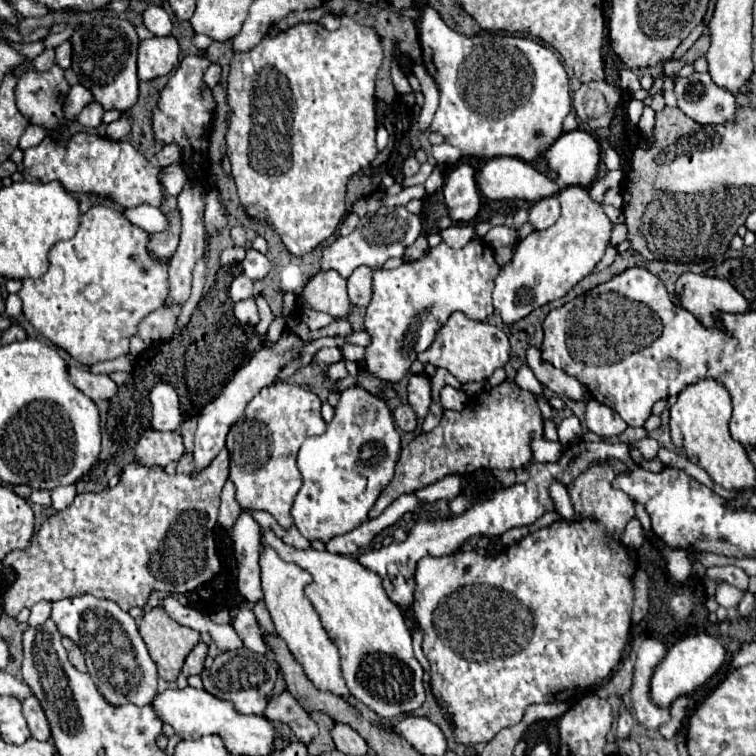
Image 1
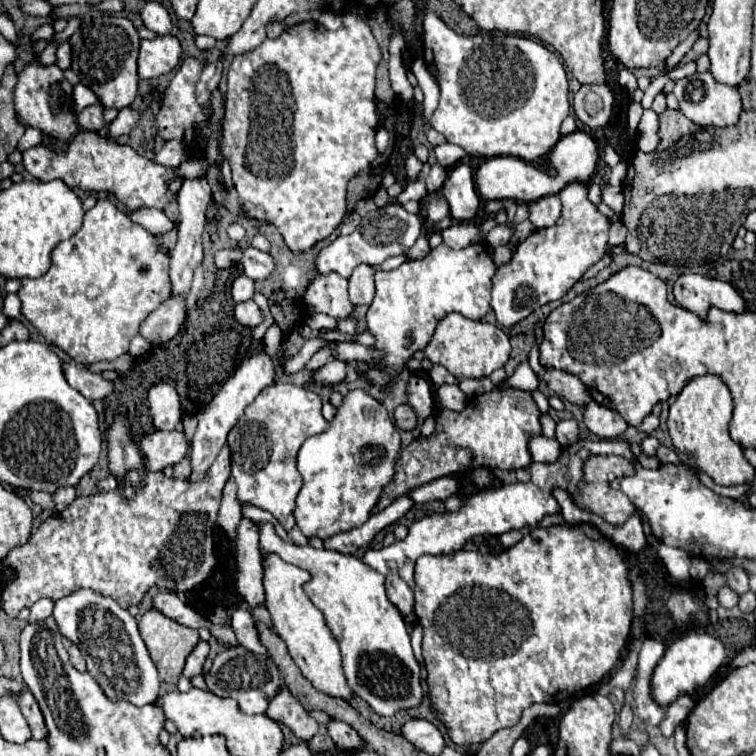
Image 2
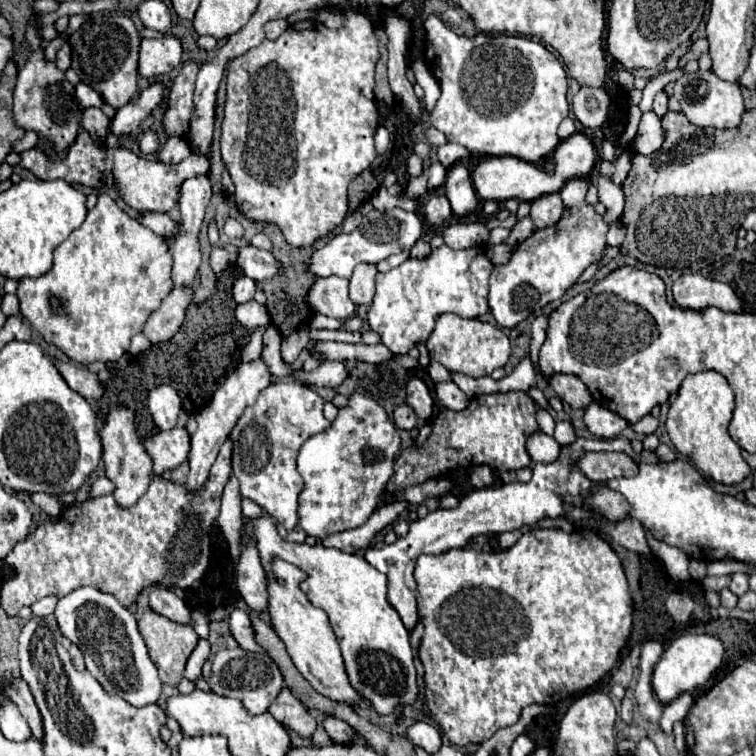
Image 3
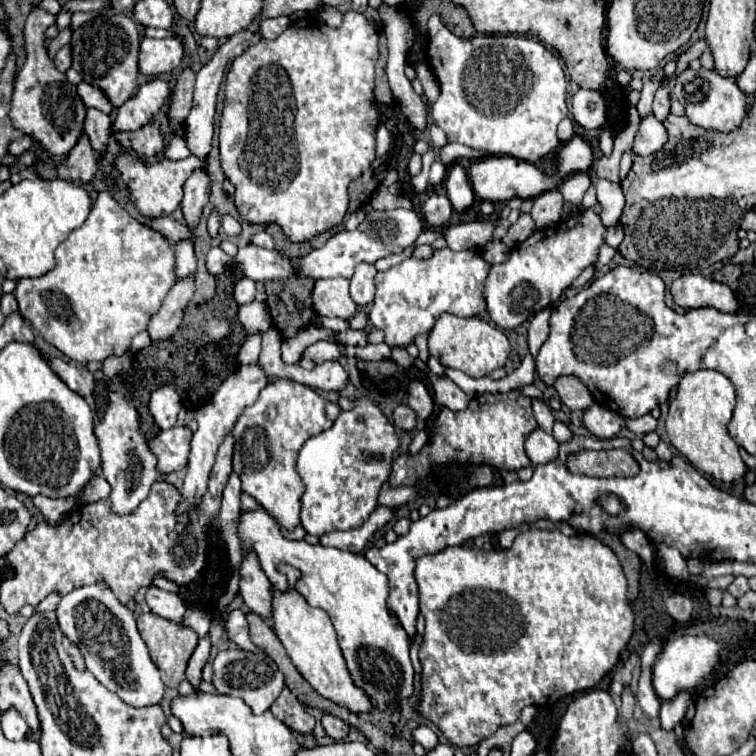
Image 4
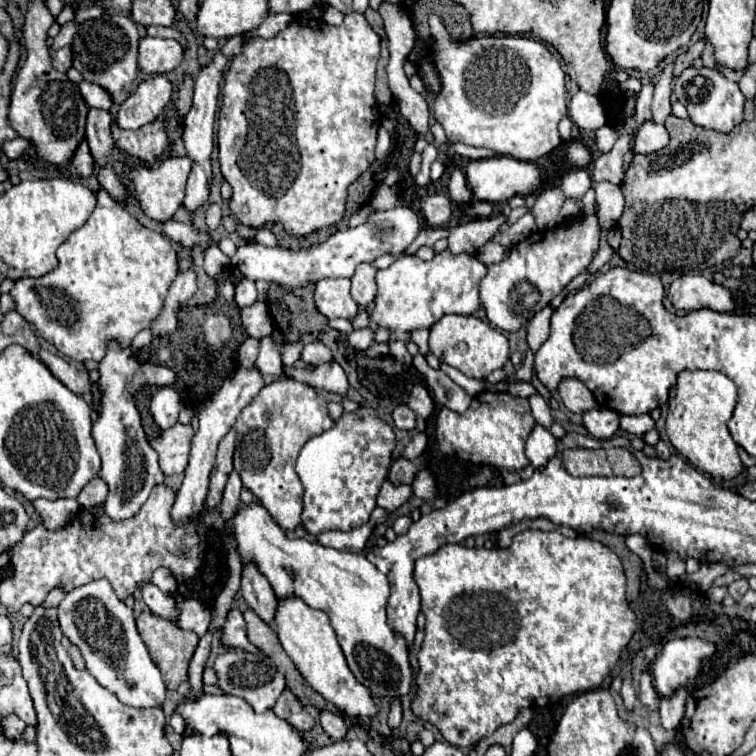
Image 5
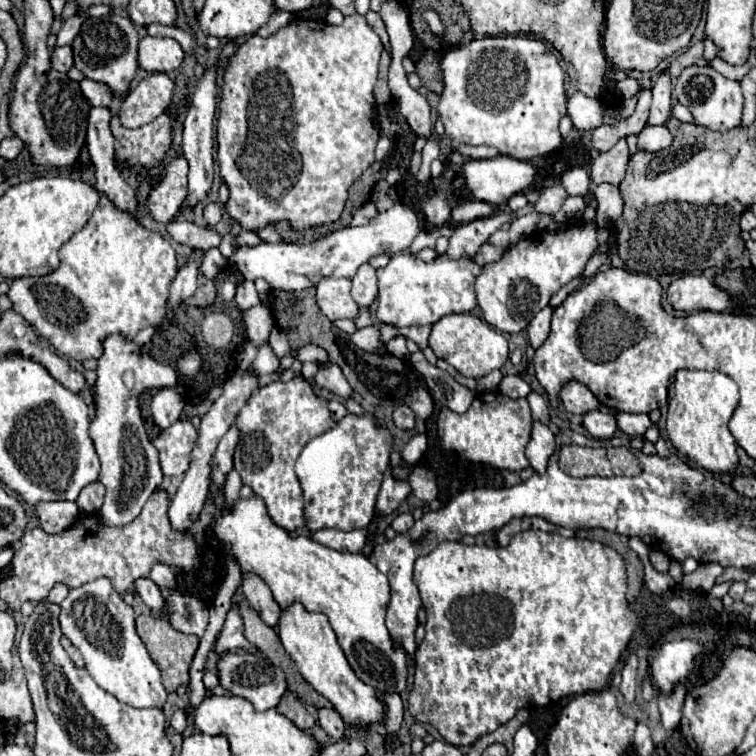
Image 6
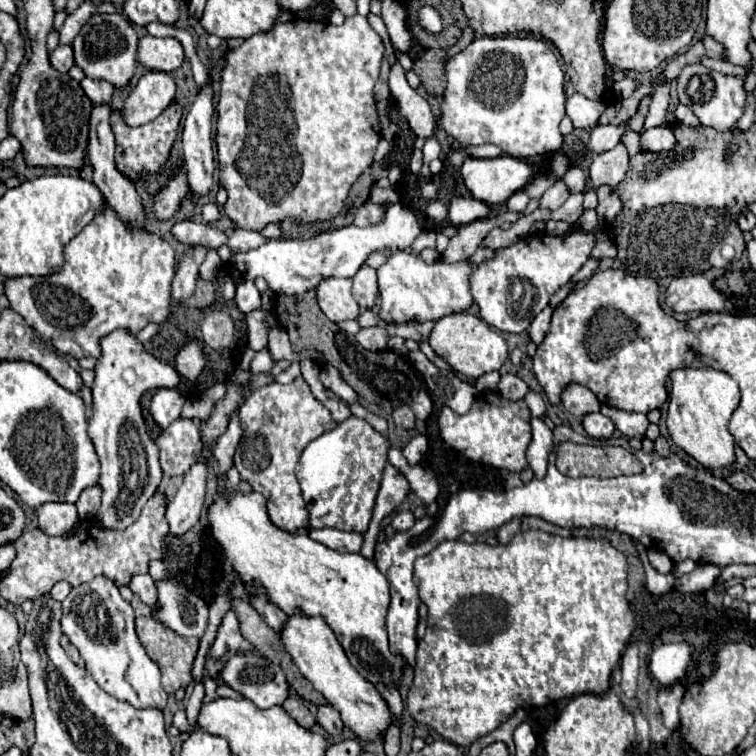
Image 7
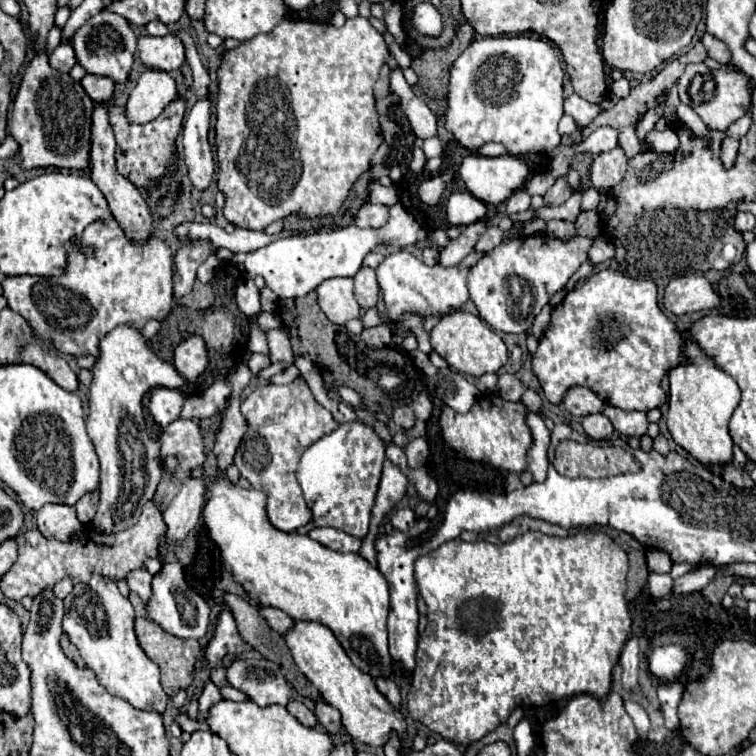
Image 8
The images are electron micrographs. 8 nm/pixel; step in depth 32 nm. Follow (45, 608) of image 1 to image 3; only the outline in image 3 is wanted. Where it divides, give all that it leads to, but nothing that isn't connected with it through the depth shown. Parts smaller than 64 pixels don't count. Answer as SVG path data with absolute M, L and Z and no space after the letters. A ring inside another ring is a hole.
M46 596L46 598L42 598L40 602L36 602L36 604L32 606L32 616L48 616L48 614L52 614L54 608L56 608L56 602L58 602L56 596Z

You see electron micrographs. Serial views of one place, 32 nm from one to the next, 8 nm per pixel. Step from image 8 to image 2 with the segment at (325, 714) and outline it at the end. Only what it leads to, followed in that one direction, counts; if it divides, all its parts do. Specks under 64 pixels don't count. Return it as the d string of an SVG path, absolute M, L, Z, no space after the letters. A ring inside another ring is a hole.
M330 720L328 722L328 734L334 740L334 744L338 748L342 748L342 750L358 750L358 748L364 748L364 742L358 736L358 732L352 726L348 726L346 722Z

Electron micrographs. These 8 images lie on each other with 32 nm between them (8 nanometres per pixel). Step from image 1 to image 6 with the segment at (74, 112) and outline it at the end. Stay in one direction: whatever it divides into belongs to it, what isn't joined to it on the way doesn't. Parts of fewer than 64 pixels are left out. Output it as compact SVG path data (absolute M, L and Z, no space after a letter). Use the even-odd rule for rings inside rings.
M84 78L80 82L80 88L92 106L110 106L112 90L108 90L108 86L104 86L102 82L92 82L92 80Z

